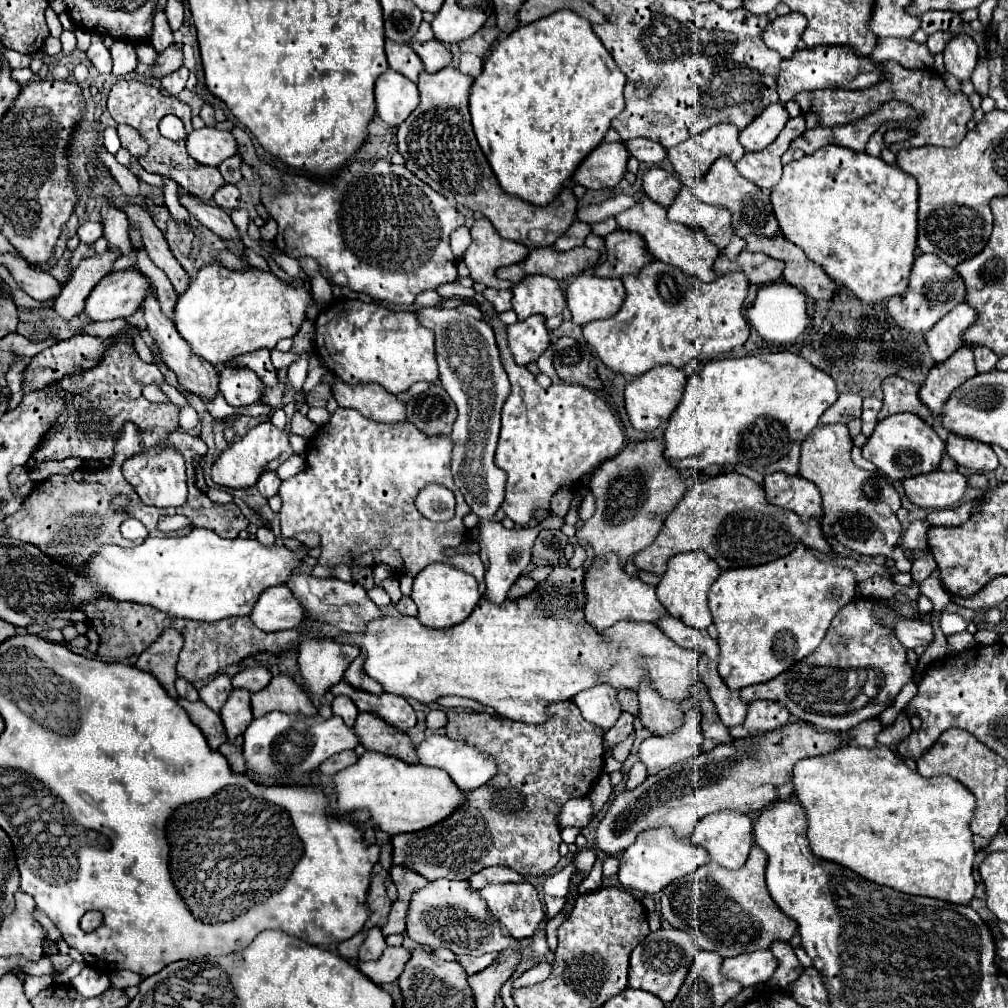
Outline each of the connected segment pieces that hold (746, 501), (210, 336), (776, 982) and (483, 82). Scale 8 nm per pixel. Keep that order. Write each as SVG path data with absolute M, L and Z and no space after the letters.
M725 472L687 490L665 520L655 542L635 554L635 566L661 576L667 570L667 558L689 550L705 550L723 570L757 566L787 556L797 542L815 550L831 550L823 538L819 518L809 518L809 522L805 522L793 514L793 510L781 510L769 504L761 484L737 472Z
M213 262L213 264L203 266L197 278L191 280L187 292L179 296L177 310L175 310L175 324L177 324L179 334L183 334L183 338L189 342L189 346L193 348L197 356L221 368L241 354L247 354L259 348L271 350L275 348L279 340L293 338L299 332L301 324L307 320L307 310L311 304L317 304L321 308L321 304L315 302L311 290L307 290L305 284L293 286L277 278L273 272L259 270L259 268L241 270L241 272L225 270L225 266L221 266L219 262Z
M777 940L777 942L771 944L769 950L771 950L773 956L779 960L779 968L775 970L775 974L773 974L773 978L767 982L767 986L771 986L771 988L785 988L787 984L795 982L795 980L801 976L803 966L801 966L801 962L797 960L797 956L795 956L795 952L793 952L793 948L791 948L789 942Z
M557 10L497 40L483 62L481 74L471 84L469 110L477 142L503 190L529 204L547 206L581 160L601 144L611 120L623 112L623 88L625 74L617 68L613 56L595 36L591 24L571 10Z

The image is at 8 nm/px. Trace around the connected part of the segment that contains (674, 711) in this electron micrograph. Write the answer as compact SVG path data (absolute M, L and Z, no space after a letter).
M641 682L637 696L641 704L641 724L653 734L667 734L683 724L685 710L681 710L681 702L663 700L649 682Z

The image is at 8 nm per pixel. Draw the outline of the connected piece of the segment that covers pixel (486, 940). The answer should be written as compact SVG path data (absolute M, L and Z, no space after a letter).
M433 880L425 888L413 894L407 916L407 934L417 944L429 946L431 950L447 948L455 954L481 956L487 952L501 952L509 948L509 934L497 918L489 918L489 908L481 902L479 890L471 890L467 880Z

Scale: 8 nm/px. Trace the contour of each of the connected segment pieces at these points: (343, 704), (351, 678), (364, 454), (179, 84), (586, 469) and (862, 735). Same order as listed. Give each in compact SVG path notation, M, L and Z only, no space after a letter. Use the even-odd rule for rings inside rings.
M335 698L333 704L331 704L331 708L333 708L333 714L341 716L347 726L355 724L355 718L357 718L359 710L357 710L357 706L353 706L351 698Z
M359 654L351 664L349 670L345 670L345 680L353 686L353 688L361 688L365 692L371 694L381 694L381 686L379 682L373 682L373 678L369 678L363 670L361 670L361 662L365 662L365 654Z
M337 408L333 418L319 428L319 432L307 444L307 470L291 476L279 488L279 496L283 500L279 518L281 518L281 534L283 538L293 538L295 532L319 532L321 536L321 556L319 564L335 566L347 564L355 566L375 566L389 564L397 574L417 576L425 566L433 562L447 562L455 568L461 568L473 574L479 582L483 580L483 564L477 554L445 554L449 548L459 548L459 544L467 536L467 528L463 526L463 516L471 512L463 494L453 482L451 476L451 450L453 442L449 436L445 438L427 438L421 434L417 426L411 422L399 422L395 426L385 426L381 422L373 422L359 414L357 410ZM437 482L447 486L457 498L457 516L449 522L431 522L423 518L415 508L417 492L429 484Z
M179 68L177 72L173 74L167 74L165 78L161 78L161 86L165 92L169 92L171 96L177 96L183 88L185 88L185 82L187 82L187 68Z
M487 300L477 306L481 318L495 332L501 362L511 380L495 452L495 466L507 472L507 490L501 508L507 518L525 526L537 510L549 510L551 496L561 486L575 486L601 462L619 454L625 444L625 434L609 406L595 392L577 384L551 384L549 388L541 388L525 366L513 362L505 338L505 324L497 318L497 310Z
M873 718L869 722L861 722L861 726L855 726L853 730L849 732L841 732L841 738L851 738L851 744L855 746L875 746L877 744L877 734L883 730L883 724L879 718Z

